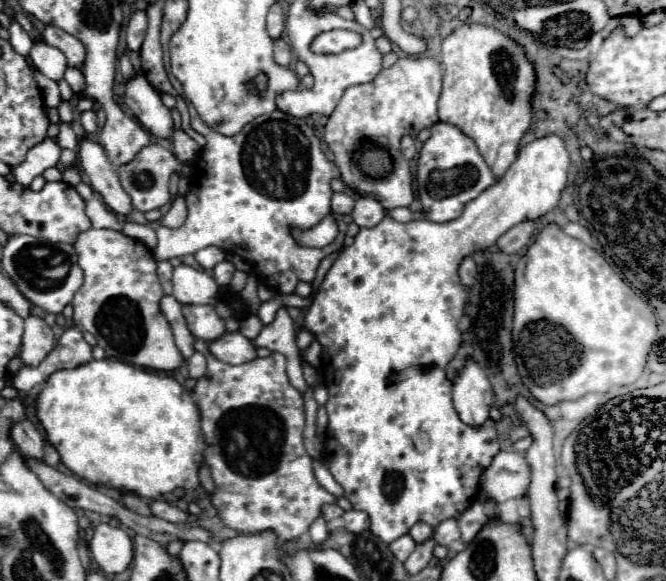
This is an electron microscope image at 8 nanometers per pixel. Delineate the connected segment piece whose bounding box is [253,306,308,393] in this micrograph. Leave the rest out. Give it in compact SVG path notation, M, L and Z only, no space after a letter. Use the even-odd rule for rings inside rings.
M285 306L281 307L274 321L263 327L260 334L253 340L257 347L264 347L273 352L283 353L287 359L287 375L293 387L299 393L308 389L299 359L299 349L296 345L296 330L294 322Z

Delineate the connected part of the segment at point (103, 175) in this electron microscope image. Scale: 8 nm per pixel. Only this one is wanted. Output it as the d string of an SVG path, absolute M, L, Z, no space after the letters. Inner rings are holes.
M83 139L81 153L79 153L79 165L87 173L93 191L97 191L103 197L105 205L115 215L131 213L131 209L133 209L131 197L127 197L127 193L123 191L119 177L117 177L117 169L115 169L115 165L111 165L111 161L107 159L107 155L99 143Z

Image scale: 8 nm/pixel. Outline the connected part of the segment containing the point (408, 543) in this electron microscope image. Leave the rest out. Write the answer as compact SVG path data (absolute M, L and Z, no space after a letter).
M403 535L403 537L395 539L395 541L389 545L389 549L391 549L391 553L393 553L399 561L405 561L405 559L413 553L415 545L417 545L417 543L415 543L409 535Z

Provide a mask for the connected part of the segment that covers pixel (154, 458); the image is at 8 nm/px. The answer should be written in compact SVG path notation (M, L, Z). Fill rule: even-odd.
M93 359L75 369L51 373L33 403L45 439L57 449L63 465L93 485L107 485L145 499L159 499L177 487L195 489L199 485L197 469L205 449L199 407L173 377L143 371L117 359Z

